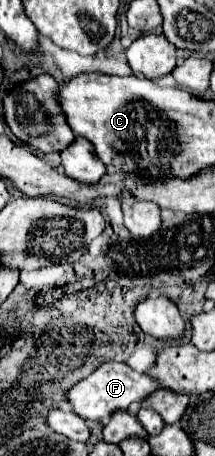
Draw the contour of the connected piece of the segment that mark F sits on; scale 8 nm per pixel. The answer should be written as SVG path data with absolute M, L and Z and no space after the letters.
M109 361L109 363L103 363L103 367L99 367L95 371L95 375L89 375L87 379L79 381L67 393L67 397L69 397L69 403L73 405L75 413L81 415L83 419L89 419L89 421L105 419L107 421L115 411L127 411L131 403L141 403L143 399L147 399L147 395L151 395L159 387L161 387L161 383L155 381L153 377L149 377L145 373L137 373L131 367L127 367L125 363Z

